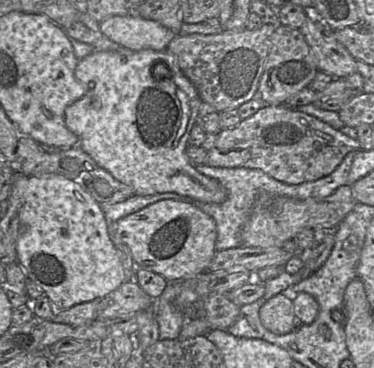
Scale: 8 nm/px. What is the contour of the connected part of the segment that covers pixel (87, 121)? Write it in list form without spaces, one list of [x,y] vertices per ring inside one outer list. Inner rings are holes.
[[[123,47],[113,51],[95,51],[78,61],[75,76],[84,85],[88,85],[88,91],[65,109],[65,124],[77,135],[79,146],[100,167],[130,186],[138,196],[171,192],[204,203],[221,203],[226,199],[227,191],[221,183],[199,173],[186,154],[190,132],[196,123],[202,99],[172,53],[167,49],[133,51]],[[160,62],[169,67],[169,78],[158,80],[153,77],[152,68]]]

